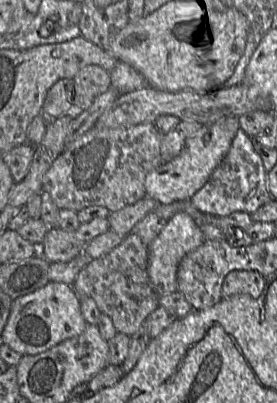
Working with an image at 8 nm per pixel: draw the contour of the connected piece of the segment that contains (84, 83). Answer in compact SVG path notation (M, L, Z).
M88 65L72 79L74 83L74 111L84 111L94 100L111 87L110 72L98 65Z

